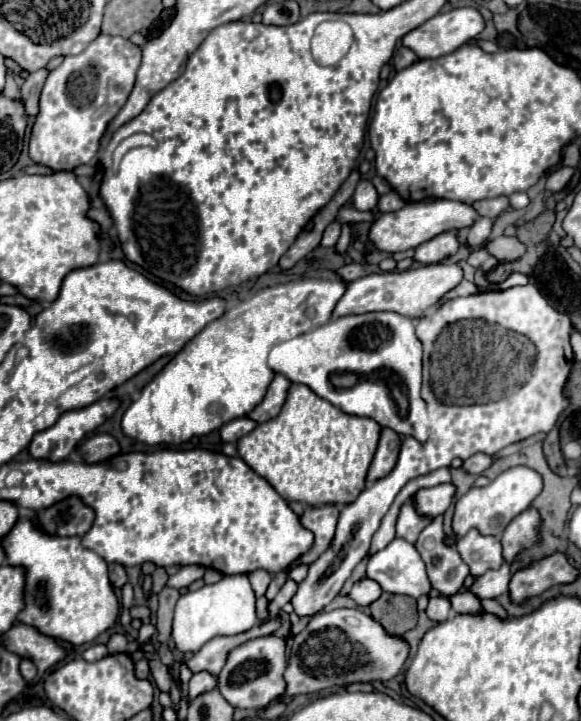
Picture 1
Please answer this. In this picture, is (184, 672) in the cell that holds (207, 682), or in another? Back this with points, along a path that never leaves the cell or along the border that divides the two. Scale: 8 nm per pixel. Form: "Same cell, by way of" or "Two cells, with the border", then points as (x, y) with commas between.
Two cells, with the border (191, 699), (188, 689), (190, 679), (192, 679), (193, 674)

